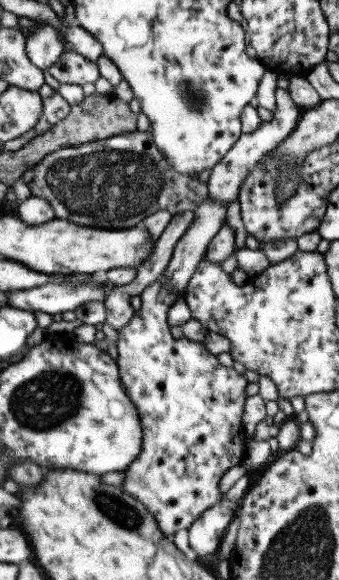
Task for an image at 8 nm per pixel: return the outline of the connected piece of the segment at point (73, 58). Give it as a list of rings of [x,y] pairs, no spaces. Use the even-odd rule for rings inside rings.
[[[73,50],[63,52],[49,68],[44,70],[60,84],[82,86],[94,83],[99,78],[96,61],[87,60]]]

